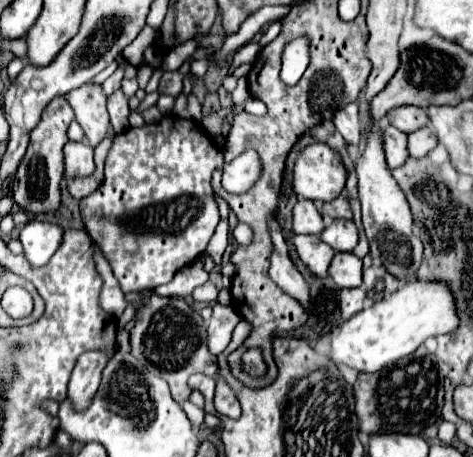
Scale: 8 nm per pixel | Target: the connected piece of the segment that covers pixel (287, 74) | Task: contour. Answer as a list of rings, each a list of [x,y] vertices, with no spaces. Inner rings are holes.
[[[301,36],[292,40],[282,54],[282,72],[280,72],[282,80],[288,86],[294,86],[308,68],[308,62],[310,62],[309,38]]]

